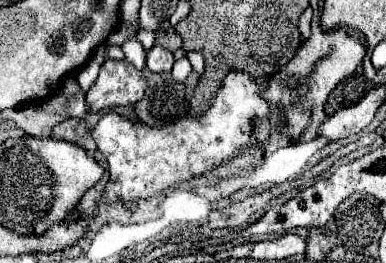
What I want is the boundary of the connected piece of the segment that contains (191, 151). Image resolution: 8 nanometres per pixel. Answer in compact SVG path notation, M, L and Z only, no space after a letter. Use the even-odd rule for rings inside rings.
M235 70L227 74L223 88L217 92L209 110L201 118L187 114L165 128L149 128L147 124L133 124L117 112L103 114L91 134L109 164L105 200L127 202L137 198L151 198L157 192L163 192L179 182L219 166L239 148L247 146L253 130L253 118L267 116L269 106L257 90L255 80Z

